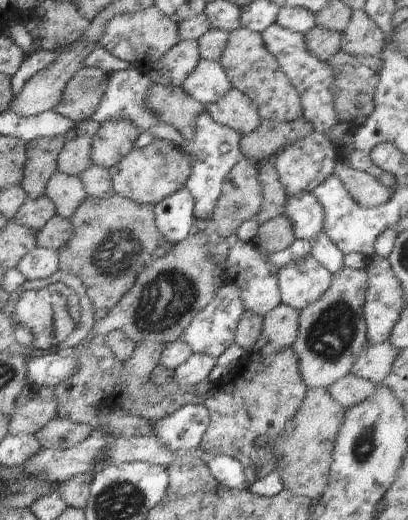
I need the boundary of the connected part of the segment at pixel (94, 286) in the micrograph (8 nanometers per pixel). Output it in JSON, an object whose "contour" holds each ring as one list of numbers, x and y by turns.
{"contour":[[115,193,105,199,85,198,69,221,73,224,73,237,58,249,59,270,76,275,84,283,97,312,96,321,119,303,135,283,137,271,174,247,157,229,154,205,141,205]]}

